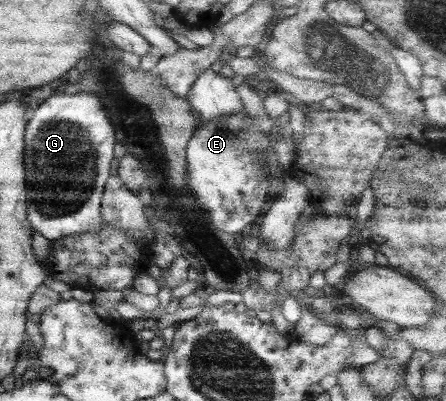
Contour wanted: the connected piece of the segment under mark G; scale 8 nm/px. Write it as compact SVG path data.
M57 94L27 115L24 143L26 221L48 241L100 229L100 198L113 160L114 132L102 102L93 94Z

